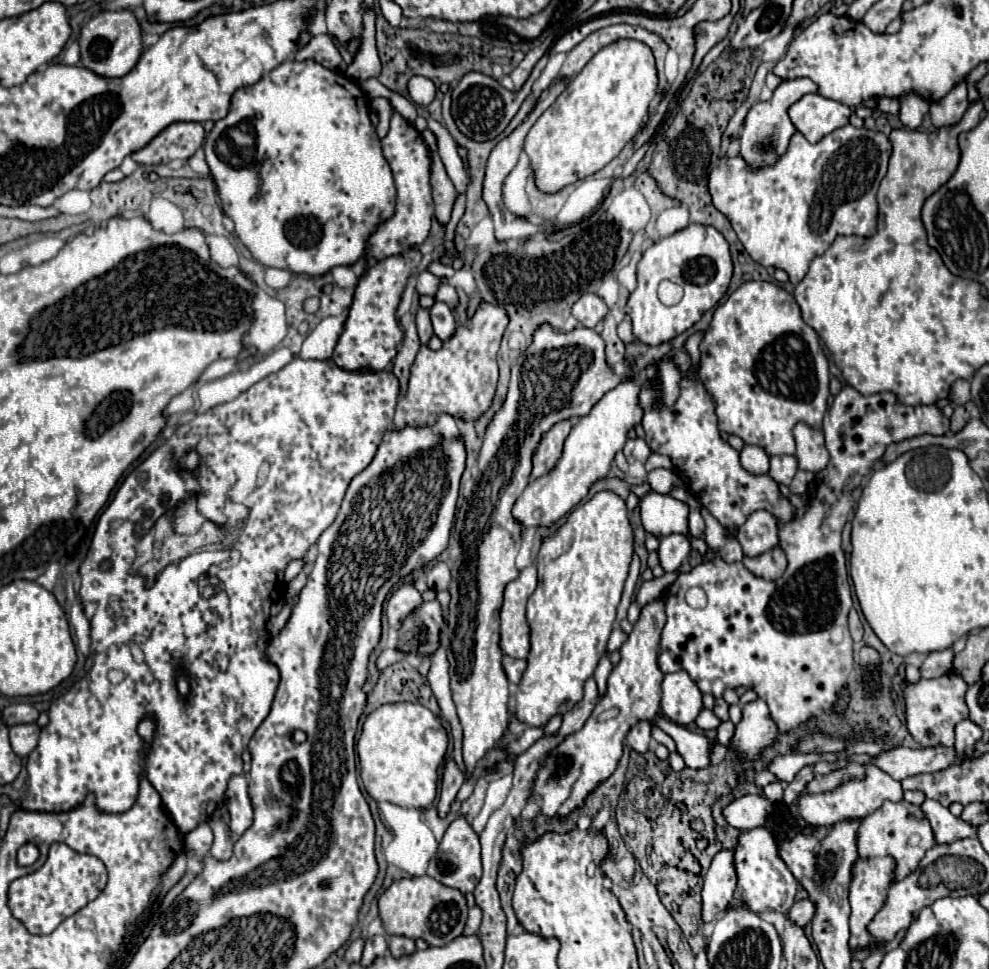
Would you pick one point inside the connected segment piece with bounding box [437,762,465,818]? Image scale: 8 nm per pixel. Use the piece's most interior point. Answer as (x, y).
(452, 779)

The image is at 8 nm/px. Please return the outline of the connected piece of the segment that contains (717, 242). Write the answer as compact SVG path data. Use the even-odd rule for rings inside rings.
M689 224L683 230L657 240L651 248L643 252L643 258L637 264L637 290L629 296L629 316L633 322L633 336L649 346L659 346L675 338L693 326L701 314L713 308L719 298L727 292L729 280L733 274L733 262L729 254L729 244L721 232L713 226ZM661 280L671 280L683 284L685 298L675 306L665 306L657 298L657 284Z

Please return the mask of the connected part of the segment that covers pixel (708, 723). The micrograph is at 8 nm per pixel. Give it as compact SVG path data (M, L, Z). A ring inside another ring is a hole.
M703 708L703 710L699 712L699 716L697 716L695 724L697 724L699 728L703 728L703 730L715 730L715 728L719 726L719 718L717 718L711 710Z

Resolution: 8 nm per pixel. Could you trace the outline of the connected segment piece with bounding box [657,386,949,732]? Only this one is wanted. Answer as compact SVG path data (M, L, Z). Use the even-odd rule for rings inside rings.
M845 386L835 396L833 406L823 418L825 448L831 458L815 476L815 498L801 518L795 518L778 529L779 546L789 560L785 574L779 580L767 582L763 578L755 578L741 562L727 564L721 558L701 562L691 572L681 572L665 594L667 622L661 630L657 658L661 672L669 674L683 668L703 694L713 694L715 698L719 698L727 688L745 686L755 690L757 696L767 702L779 732L791 732L807 720L827 712L853 670L853 640L847 628L847 614L853 602L841 548L841 530L851 510L851 490L865 482L877 466L879 456L883 456L883 448L887 444L921 434L941 436L945 432L949 432L949 418L945 418L933 404L903 406L897 404L895 394L891 392L863 396L855 388ZM693 586L707 594L707 606L701 610L695 610L685 602L685 592Z

